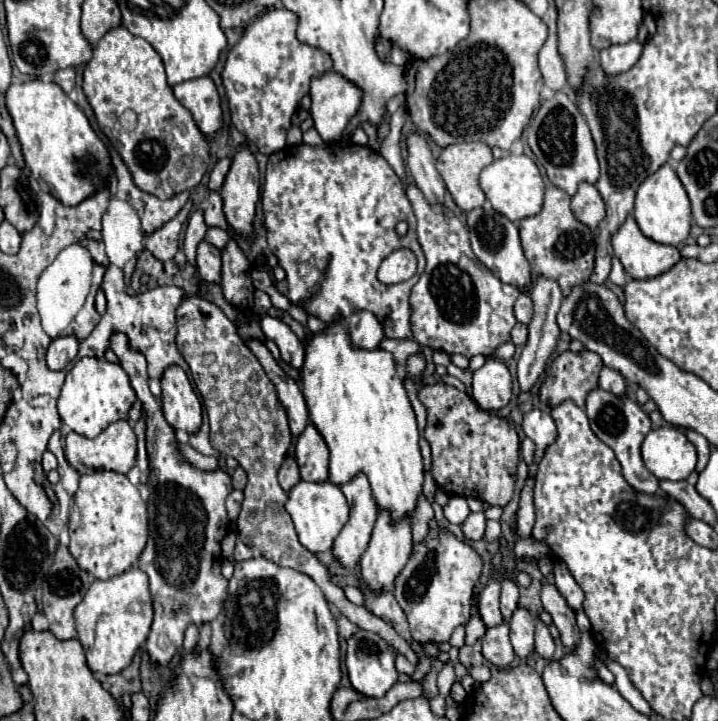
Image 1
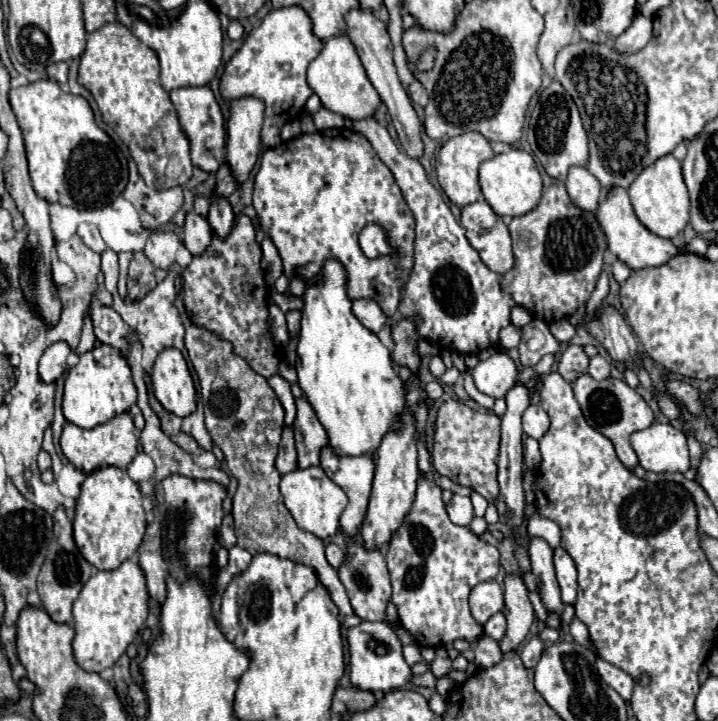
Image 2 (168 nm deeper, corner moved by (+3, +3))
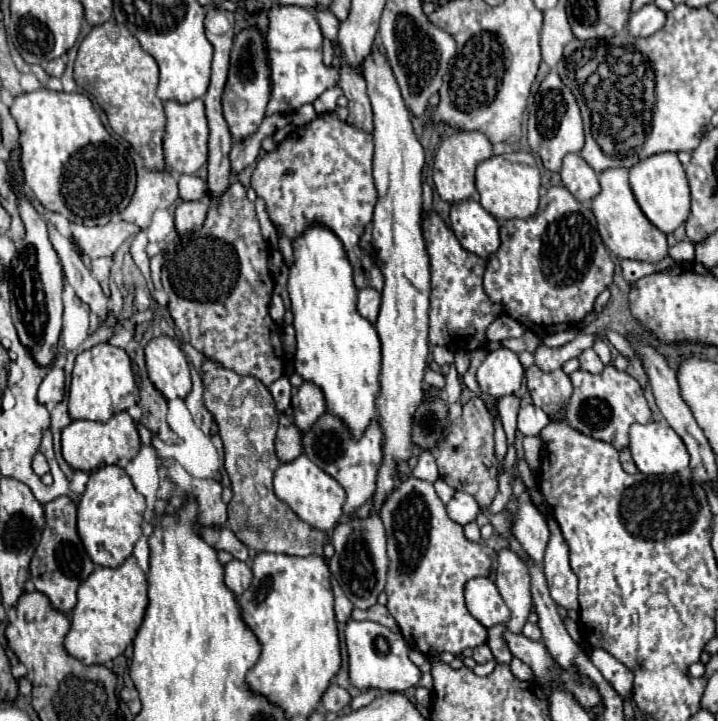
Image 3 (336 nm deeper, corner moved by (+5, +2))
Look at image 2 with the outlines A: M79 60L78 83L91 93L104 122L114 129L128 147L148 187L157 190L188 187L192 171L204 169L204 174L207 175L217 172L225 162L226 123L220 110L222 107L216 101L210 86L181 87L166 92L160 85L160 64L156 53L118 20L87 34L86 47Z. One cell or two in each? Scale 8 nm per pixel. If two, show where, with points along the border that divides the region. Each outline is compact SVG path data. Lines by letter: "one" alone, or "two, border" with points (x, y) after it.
A: two, border (169, 92), (168, 96), (177, 114), (179, 127), (189, 142), (190, 162), (196, 169)

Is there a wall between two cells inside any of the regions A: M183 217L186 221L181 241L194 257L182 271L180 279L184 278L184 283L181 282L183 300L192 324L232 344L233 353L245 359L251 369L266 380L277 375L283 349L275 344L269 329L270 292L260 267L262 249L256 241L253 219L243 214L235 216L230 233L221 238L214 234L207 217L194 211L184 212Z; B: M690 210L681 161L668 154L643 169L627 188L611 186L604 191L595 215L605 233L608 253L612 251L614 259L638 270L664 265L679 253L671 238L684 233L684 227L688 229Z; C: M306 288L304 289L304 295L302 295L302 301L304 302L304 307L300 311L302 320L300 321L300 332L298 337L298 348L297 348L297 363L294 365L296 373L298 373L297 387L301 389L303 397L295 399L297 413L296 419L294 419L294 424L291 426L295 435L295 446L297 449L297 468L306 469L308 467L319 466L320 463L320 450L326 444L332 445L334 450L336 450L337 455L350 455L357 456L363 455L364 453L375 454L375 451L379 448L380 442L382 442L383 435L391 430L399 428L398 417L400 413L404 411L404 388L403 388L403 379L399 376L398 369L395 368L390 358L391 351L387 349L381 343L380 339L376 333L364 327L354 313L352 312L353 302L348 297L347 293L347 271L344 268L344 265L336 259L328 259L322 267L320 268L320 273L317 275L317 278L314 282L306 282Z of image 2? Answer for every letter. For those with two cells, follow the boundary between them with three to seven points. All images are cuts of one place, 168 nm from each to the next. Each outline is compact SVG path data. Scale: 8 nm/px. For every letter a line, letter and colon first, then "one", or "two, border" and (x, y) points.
A: two, border (213, 233), (211, 240), (203, 251), (193, 255)
B: two, border (627, 188), (629, 201), (635, 216), (648, 229), (670, 239)
C: two, border (303, 396), (309, 402), (327, 434), (327, 441), (329, 443)

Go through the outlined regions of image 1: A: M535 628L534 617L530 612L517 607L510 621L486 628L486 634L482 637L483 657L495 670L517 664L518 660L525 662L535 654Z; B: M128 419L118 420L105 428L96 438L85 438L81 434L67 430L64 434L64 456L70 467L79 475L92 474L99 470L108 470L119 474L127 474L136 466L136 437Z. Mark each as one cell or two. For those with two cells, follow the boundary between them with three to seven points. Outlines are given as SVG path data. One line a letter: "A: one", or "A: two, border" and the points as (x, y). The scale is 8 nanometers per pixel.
A: two, border (510, 621), (508, 624), (509, 640), (517, 660)
B: one

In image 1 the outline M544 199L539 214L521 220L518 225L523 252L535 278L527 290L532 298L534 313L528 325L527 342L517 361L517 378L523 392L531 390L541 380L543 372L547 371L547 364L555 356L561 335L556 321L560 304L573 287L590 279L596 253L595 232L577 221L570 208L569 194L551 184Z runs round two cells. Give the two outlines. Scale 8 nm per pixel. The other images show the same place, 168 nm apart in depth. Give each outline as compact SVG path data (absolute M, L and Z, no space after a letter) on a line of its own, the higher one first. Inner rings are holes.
M551 184L545 192L545 203L539 214L521 220L518 225L521 244L534 278L539 275L556 280L564 295L573 287L586 283L593 273L596 253L595 232L581 224L570 208L571 197L567 192Z
M539 275L533 279L532 285L528 288L531 295L534 313L528 325L528 338L524 345L519 361L517 361L517 378L521 391L529 391L536 382L541 380L543 372L547 371L546 367L551 358L555 356L555 348L557 347L561 330L558 328L556 317L564 294L556 280L546 279Z

